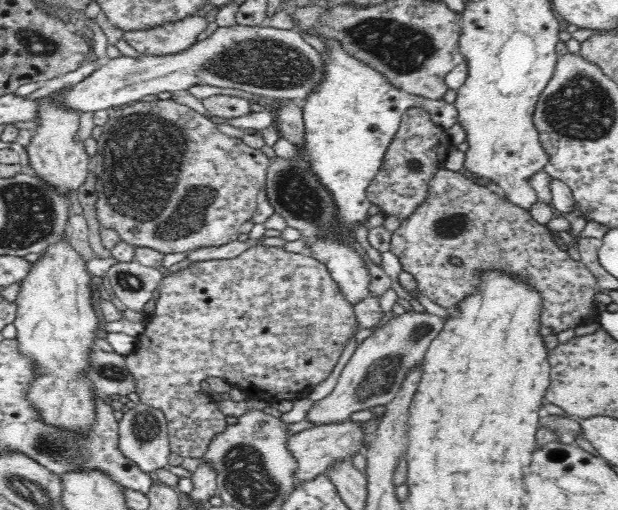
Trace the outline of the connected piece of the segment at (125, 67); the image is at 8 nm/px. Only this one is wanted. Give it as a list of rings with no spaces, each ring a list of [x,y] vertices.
[[[261,25],[218,26],[204,40],[170,55],[146,55],[137,57],[121,55],[96,70],[73,88],[64,92],[59,101],[76,111],[100,111],[108,107],[118,108],[137,102],[144,95],[156,95],[162,91],[182,93],[195,85],[211,85],[244,92],[264,98],[304,100],[325,75],[320,53],[304,42],[297,29],[276,29]]]

